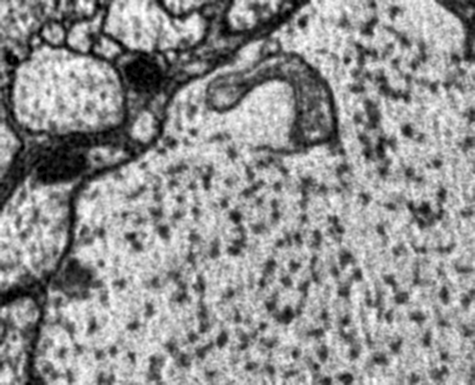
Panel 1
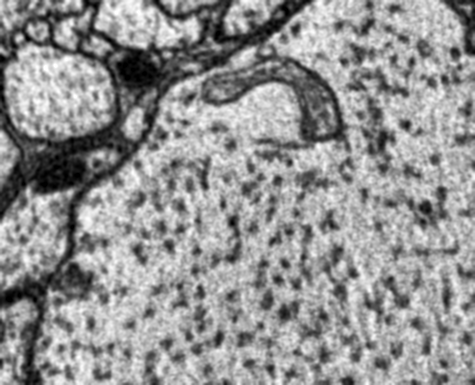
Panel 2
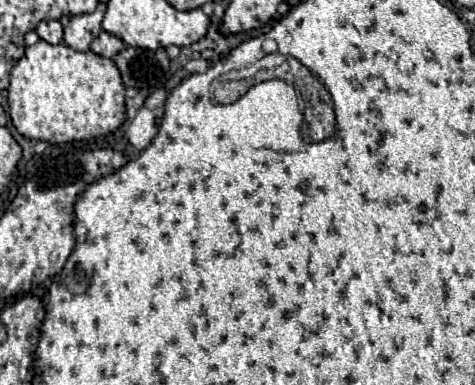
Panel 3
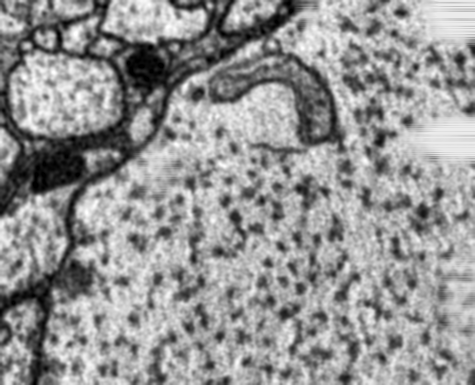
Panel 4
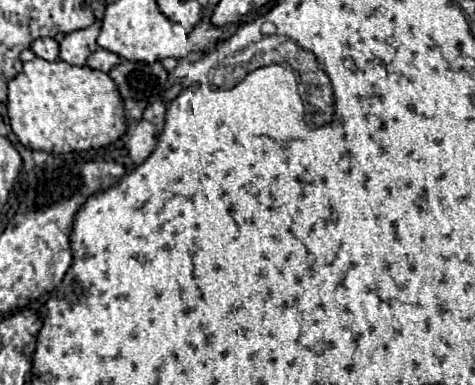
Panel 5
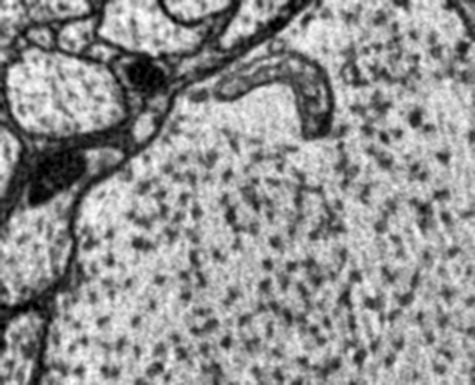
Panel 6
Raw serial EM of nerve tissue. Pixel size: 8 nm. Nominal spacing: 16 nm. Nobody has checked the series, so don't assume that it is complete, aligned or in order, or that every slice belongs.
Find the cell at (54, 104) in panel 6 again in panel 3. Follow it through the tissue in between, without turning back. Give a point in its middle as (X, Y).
(57, 95)

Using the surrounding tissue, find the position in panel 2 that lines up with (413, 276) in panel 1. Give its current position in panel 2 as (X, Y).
(415, 280)

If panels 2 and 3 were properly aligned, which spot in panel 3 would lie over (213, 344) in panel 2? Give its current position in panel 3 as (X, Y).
(218, 343)

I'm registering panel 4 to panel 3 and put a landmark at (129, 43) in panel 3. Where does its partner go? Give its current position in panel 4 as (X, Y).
(129, 42)

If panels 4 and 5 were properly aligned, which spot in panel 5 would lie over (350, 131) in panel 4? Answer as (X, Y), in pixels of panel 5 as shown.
(352, 117)

